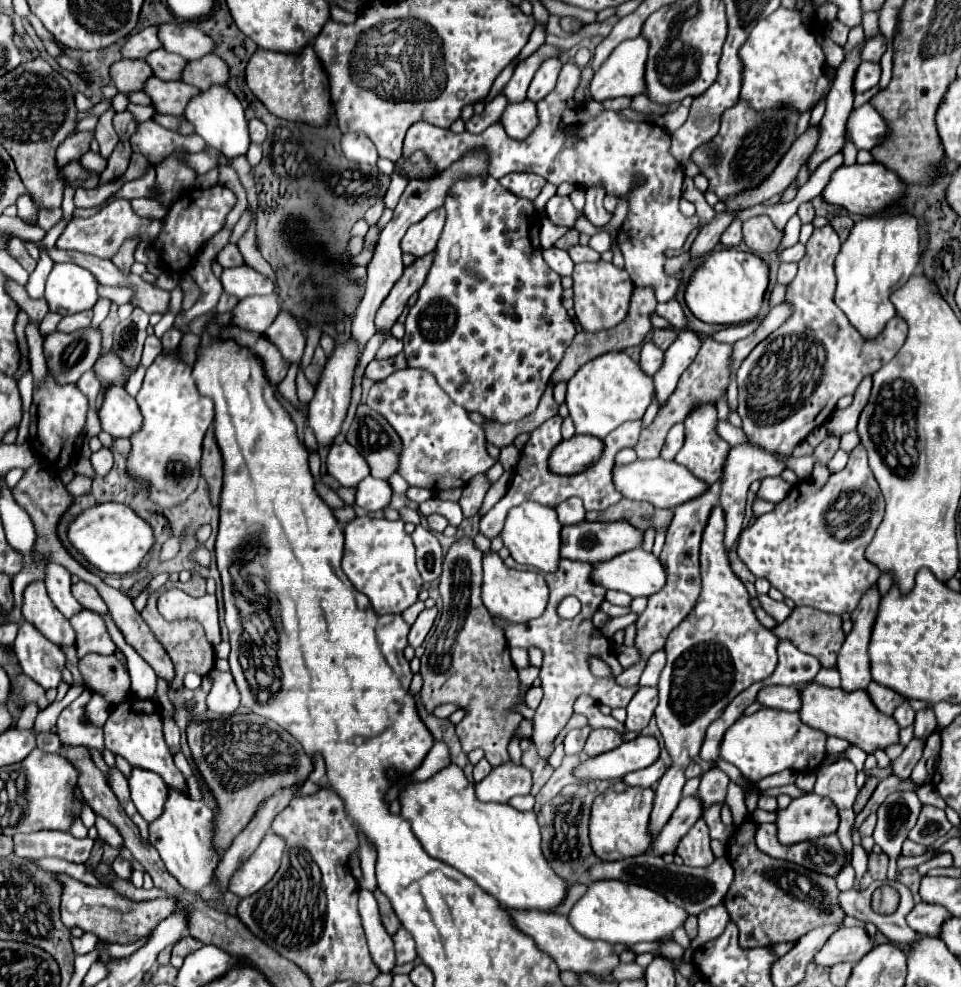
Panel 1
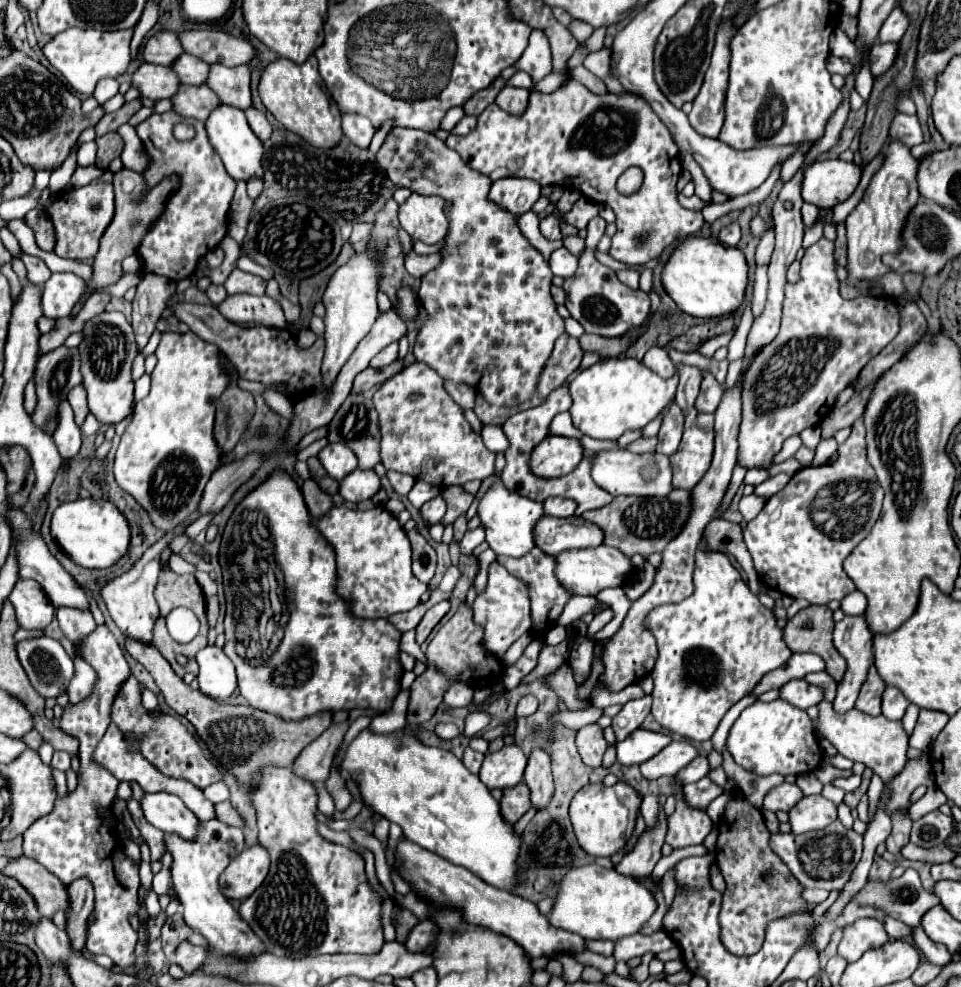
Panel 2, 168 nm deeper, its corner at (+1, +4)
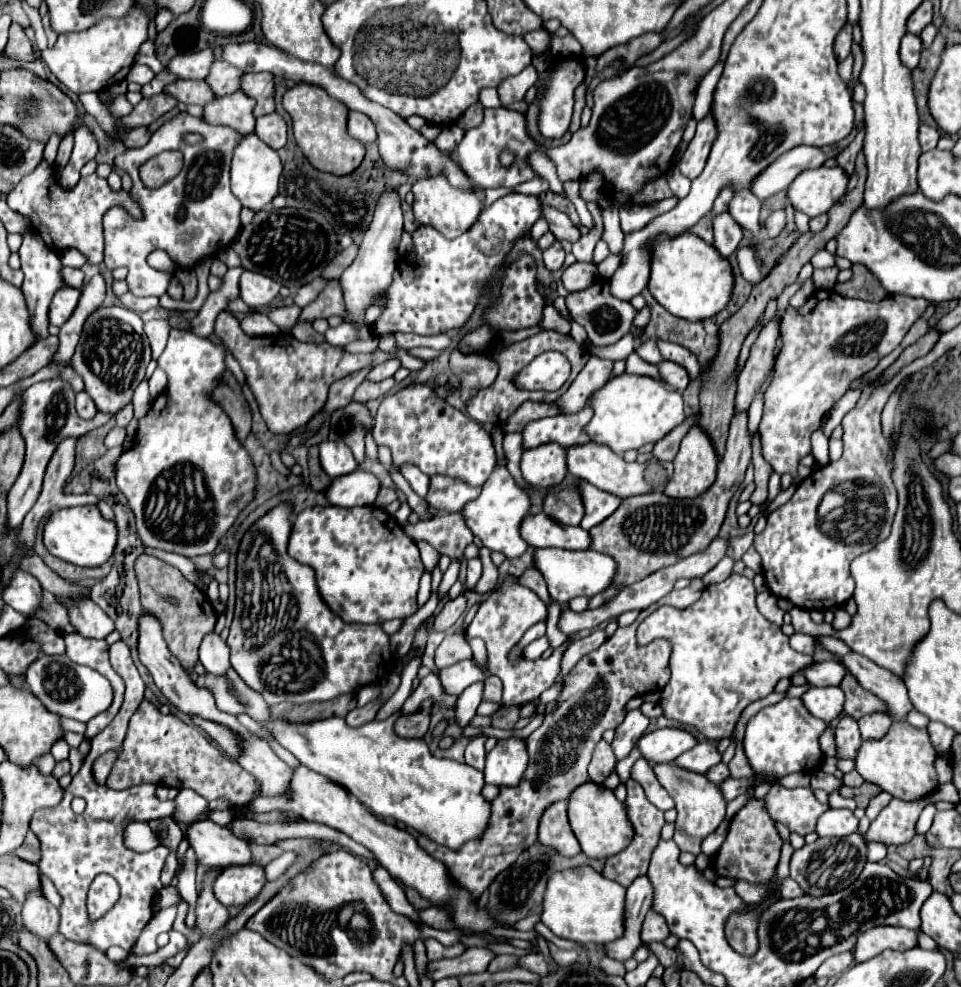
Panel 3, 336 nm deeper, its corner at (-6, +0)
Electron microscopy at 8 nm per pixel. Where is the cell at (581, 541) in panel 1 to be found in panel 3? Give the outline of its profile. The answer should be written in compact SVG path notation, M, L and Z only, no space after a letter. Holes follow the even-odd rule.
M545 513L525 517L521 525L521 535L535 549L557 547L583 551L591 547L591 535L587 531L583 531L581 527L563 527Z

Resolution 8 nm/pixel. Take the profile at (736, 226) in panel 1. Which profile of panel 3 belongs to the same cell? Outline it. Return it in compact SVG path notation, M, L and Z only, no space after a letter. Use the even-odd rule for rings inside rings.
M729 212L723 215L715 215L712 220L713 233L715 233L715 247L723 257L733 255L739 249L739 243L743 239L743 227L731 219Z

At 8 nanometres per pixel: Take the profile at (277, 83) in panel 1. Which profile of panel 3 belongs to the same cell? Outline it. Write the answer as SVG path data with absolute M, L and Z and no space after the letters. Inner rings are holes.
M295 83L285 91L281 103L283 109L291 115L295 141L313 167L331 171L335 175L347 175L359 167L365 155L365 147L347 133L349 107L345 103L339 103L339 99L331 99L327 91L315 87L313 83Z

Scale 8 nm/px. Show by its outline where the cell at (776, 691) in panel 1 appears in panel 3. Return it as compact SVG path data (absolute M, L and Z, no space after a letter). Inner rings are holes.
M811 685L805 693L803 693L803 705L807 707L807 711L811 711L811 715L823 719L825 723L831 723L833 719L837 719L843 711L843 691L839 687L815 687Z

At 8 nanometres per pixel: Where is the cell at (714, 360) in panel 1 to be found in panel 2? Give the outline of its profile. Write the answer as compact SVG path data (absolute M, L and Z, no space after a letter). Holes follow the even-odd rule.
M652 437L652 439L636 439L626 449L630 449L632 453L652 453L654 447L656 447L656 437Z

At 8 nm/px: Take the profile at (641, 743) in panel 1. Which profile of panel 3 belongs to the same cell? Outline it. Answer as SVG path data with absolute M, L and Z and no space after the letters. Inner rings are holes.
M659 729L653 733L645 733L637 741L637 749L641 751L643 759L649 763L671 763L683 751L695 745L695 737L683 729Z

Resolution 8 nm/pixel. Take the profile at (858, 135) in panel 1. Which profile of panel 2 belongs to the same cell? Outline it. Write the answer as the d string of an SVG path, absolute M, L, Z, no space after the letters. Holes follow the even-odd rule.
M896 115L892 125L890 125L890 137L896 135L902 143L908 143L908 147L920 145L924 141L924 133L920 129L918 117L910 117L910 115Z

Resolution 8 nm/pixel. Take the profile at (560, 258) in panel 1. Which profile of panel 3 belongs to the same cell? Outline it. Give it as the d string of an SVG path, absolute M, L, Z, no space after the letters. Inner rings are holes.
M577 261L577 263L563 269L561 281L563 281L565 289L569 293L573 293L573 291L587 289L591 283L595 283L597 277L599 277L599 273L597 273L597 267L593 263L579 263Z

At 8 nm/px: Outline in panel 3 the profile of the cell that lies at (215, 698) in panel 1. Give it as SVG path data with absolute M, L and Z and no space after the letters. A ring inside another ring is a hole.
M209 633L199 649L199 661L211 675L225 675L231 669L229 647L217 633Z

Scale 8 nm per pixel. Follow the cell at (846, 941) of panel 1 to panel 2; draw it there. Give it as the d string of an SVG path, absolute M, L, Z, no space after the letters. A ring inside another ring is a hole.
M858 919L854 925L844 929L844 937L838 947L838 955L846 961L858 961L862 953L888 943L888 933L878 919Z

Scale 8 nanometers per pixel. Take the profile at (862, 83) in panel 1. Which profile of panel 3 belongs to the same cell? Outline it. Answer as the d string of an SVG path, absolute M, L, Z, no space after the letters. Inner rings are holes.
M907 33L901 39L901 51L899 51L899 55L901 55L903 65L907 69L915 69L917 63L919 63L919 57L921 57L921 39L917 35Z

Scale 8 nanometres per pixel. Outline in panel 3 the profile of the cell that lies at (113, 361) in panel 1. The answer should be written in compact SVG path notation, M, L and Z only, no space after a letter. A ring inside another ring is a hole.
M143 379L143 383L137 387L135 395L133 395L133 407L135 407L135 419L141 419L149 407L153 403L153 397L149 395L149 381Z

